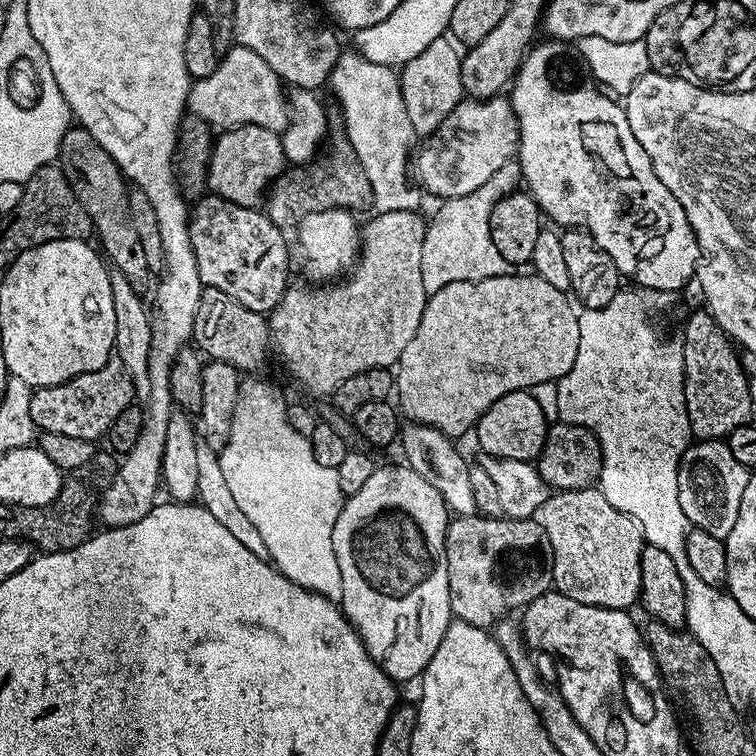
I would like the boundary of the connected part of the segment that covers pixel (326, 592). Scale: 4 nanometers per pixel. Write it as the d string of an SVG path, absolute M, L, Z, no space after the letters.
M245 383L234 406L228 441L218 455L222 478L226 478L230 491L234 493L238 510L242 510L242 514L254 522L258 534L262 534L262 542L266 542L271 563L298 586L317 592L320 596L327 596L333 602L339 601L342 574L338 570L338 558L334 558L332 535L334 522L338 522L338 514L346 497L338 486L336 469L321 466L314 458L311 439L298 434L298 430L290 426L285 401L280 401L260 384Z

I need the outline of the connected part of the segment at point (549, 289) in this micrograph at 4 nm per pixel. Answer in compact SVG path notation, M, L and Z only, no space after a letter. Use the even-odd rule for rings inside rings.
M511 274L496 276L480 281L458 280L452 281L442 287L437 293L429 295L425 302L425 312L422 314L421 322L418 323L417 333L411 338L410 344L406 346L401 354L398 367L394 372L394 396L400 399L399 407L409 412L411 419L418 424L426 424L429 428L437 428L445 436L459 437L459 432L464 432L473 427L490 405L498 398L502 398L511 392L523 392L529 390L539 383L558 382L568 373L570 366L574 366L574 358L578 358L578 312L572 309L573 301L563 292L559 292L550 282L546 282L535 274L529 276L518 276Z

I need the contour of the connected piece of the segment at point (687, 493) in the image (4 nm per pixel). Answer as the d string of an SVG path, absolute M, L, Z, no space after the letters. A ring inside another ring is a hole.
M697 439L689 443L678 470L678 502L689 525L701 528L719 540L726 539L730 530L734 530L734 522L738 522L738 510L742 506L742 494L746 494L749 471L742 462L735 460L734 454L730 454L723 439Z

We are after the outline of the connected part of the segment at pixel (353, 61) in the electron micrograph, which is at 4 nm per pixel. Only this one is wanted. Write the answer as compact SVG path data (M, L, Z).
M361 54L353 55L341 55L330 77L330 88L336 91L340 108L344 111L343 135L366 171L373 190L373 209L377 213L405 210L410 202L406 198L408 184L406 166L402 161L406 158L408 142L416 132L416 126L409 122L397 73Z

